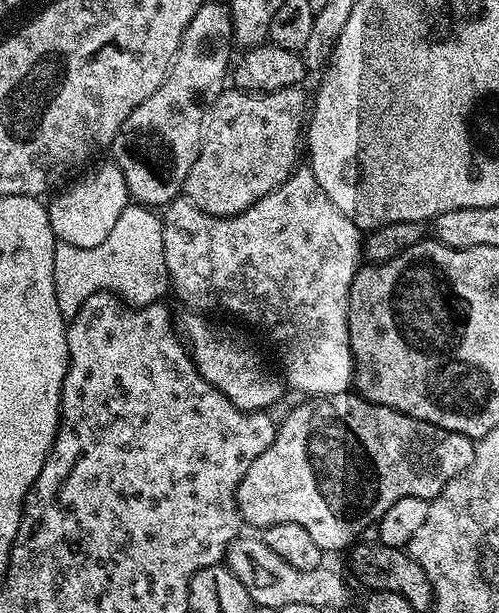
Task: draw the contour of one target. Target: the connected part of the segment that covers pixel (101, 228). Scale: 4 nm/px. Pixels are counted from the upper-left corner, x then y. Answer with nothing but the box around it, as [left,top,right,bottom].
[46,163,129,247]

